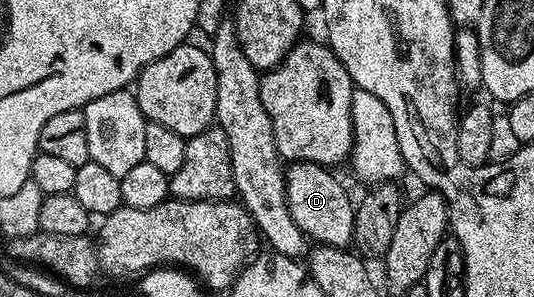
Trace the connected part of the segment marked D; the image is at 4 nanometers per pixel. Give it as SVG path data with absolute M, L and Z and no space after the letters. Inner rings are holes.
M292 162L286 167L283 179L289 212L312 243L321 246L347 248L352 245L353 220L356 203L351 202L347 190L334 178L332 171L321 164L312 162Z

